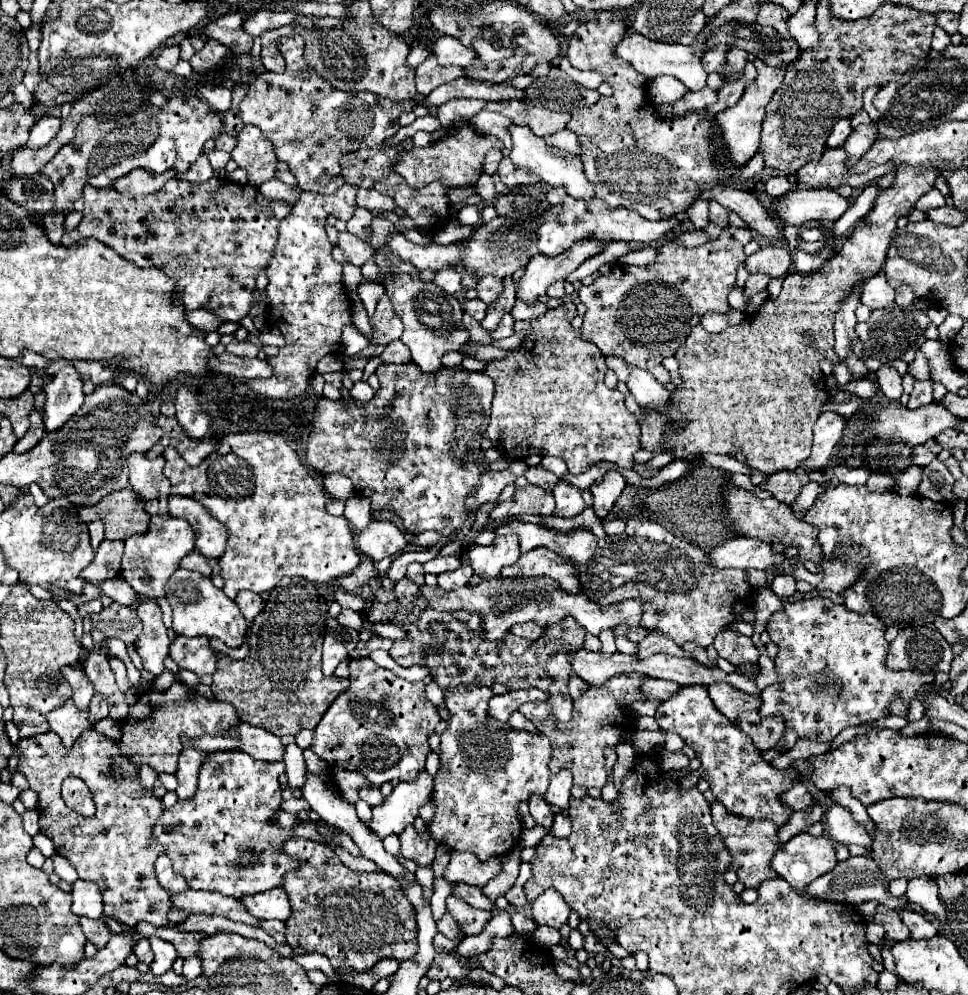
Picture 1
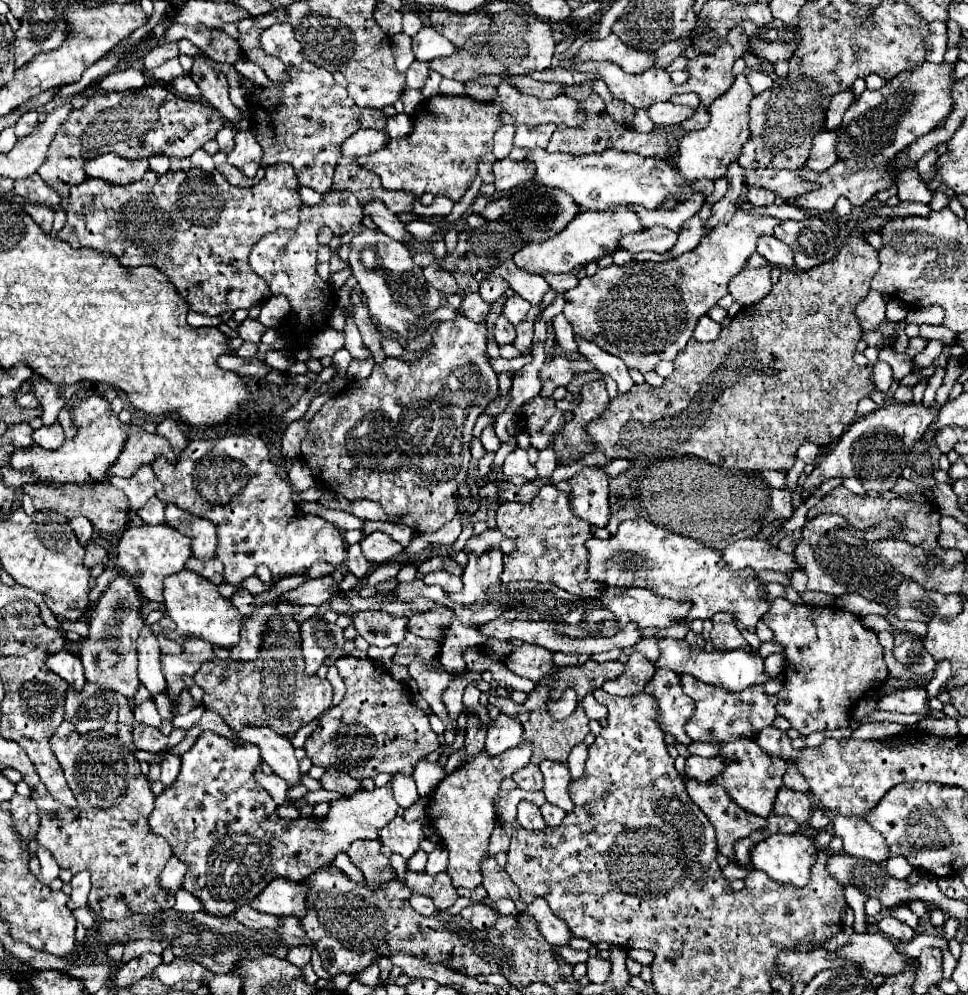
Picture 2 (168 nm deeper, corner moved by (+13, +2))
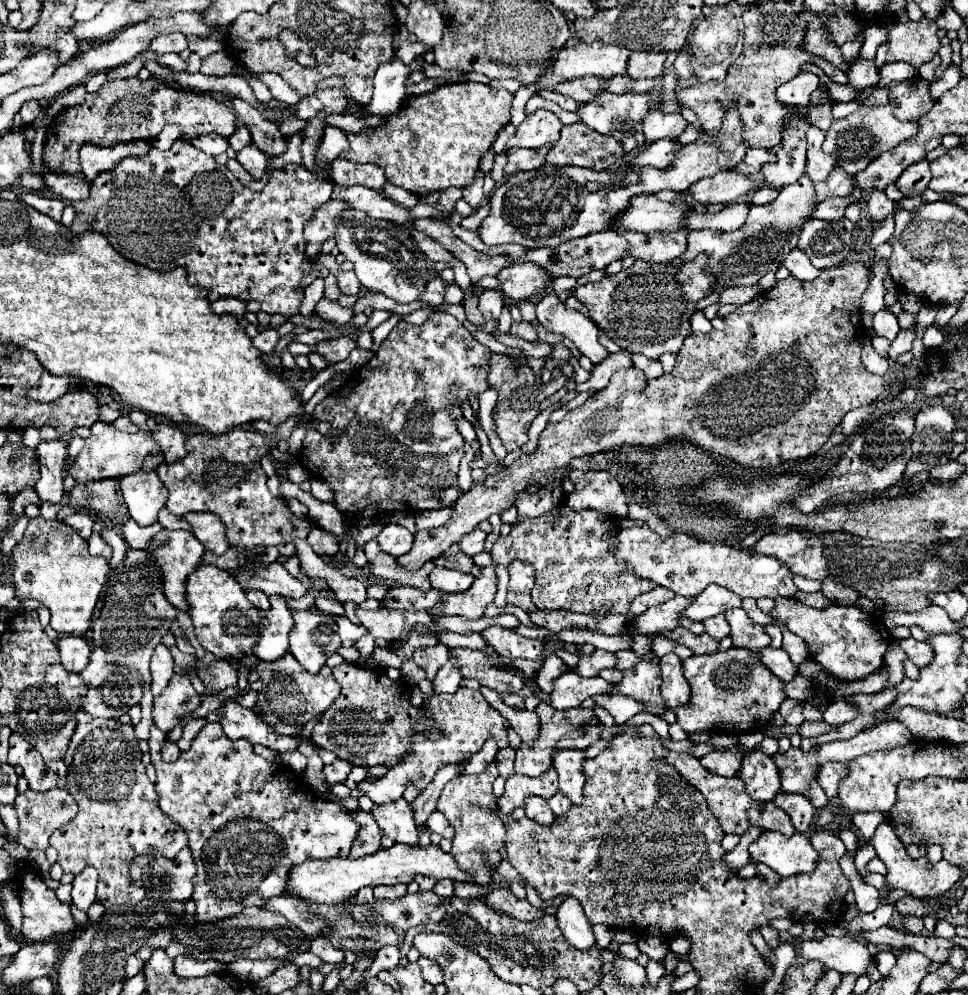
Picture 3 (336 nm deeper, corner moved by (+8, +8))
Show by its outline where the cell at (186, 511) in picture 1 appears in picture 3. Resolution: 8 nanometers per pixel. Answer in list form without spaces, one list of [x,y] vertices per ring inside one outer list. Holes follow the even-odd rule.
[[[186,513],[184,519],[190,523],[192,533],[208,551],[222,555],[228,549],[220,517],[216,517],[214,513]]]

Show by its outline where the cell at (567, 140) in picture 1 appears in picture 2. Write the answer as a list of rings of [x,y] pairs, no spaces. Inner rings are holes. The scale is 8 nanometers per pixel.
[[[547,123],[547,125],[539,125],[539,127],[517,127],[515,133],[515,147],[527,147],[527,149],[535,149],[541,147],[545,149],[553,131],[557,129],[557,125]]]

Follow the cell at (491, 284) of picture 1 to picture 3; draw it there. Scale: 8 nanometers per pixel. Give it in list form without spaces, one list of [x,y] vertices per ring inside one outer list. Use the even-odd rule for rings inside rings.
[[[532,263],[510,265],[498,273],[500,289],[506,297],[522,301],[546,289],[552,281],[552,275]]]

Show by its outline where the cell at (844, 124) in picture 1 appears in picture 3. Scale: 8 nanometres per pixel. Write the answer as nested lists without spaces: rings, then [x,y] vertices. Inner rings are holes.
[[[856,59],[850,65],[848,71],[848,87],[856,89],[856,91],[864,91],[872,85],[876,85],[880,81],[878,69],[874,67],[874,61],[864,61],[864,59]]]

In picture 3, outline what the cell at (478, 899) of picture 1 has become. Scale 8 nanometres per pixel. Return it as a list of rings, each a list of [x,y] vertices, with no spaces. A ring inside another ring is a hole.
[[[440,879],[434,885],[434,893],[440,897],[452,897],[454,895],[454,881],[450,879]]]

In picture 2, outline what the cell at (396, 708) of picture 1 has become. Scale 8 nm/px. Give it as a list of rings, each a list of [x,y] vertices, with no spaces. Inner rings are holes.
[[[345,657],[339,659],[335,667],[339,669],[347,693],[337,707],[331,707],[323,715],[317,731],[305,741],[305,751],[313,765],[325,769],[335,767],[349,773],[353,779],[375,777],[377,773],[411,775],[417,761],[435,751],[441,743],[429,725],[427,713],[411,703],[409,687],[395,681],[383,667],[371,661]]]

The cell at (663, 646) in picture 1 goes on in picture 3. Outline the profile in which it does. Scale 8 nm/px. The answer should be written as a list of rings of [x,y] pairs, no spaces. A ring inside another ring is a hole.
[[[766,647],[766,649],[756,653],[756,659],[782,681],[790,681],[798,673],[796,665],[790,661],[790,657],[788,657],[788,653],[784,649]]]

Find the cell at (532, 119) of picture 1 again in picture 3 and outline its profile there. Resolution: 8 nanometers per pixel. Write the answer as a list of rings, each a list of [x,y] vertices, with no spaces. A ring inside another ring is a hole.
[[[598,93],[594,101],[578,105],[576,115],[584,125],[598,133],[608,133],[618,137],[618,141],[624,139],[626,133],[636,131],[636,123],[642,121],[648,113],[648,101],[650,97],[646,93],[642,95],[612,95],[612,93]]]

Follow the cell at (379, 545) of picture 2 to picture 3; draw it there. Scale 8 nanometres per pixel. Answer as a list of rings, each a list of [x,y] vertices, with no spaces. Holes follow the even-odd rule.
[[[392,523],[392,525],[384,525],[384,529],[376,537],[376,541],[384,553],[388,553],[392,557],[400,557],[412,549],[414,535],[406,527]]]

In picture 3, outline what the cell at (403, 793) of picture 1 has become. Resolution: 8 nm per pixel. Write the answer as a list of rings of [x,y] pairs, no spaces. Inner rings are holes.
[[[206,723],[192,741],[192,747],[184,751],[176,763],[162,760],[162,743],[164,731],[152,725],[148,745],[151,762],[156,765],[156,793],[160,809],[188,833],[188,847],[192,849],[192,857],[198,867],[198,873],[192,879],[192,899],[196,903],[198,921],[216,921],[238,915],[248,905],[264,905],[270,897],[286,891],[290,869],[308,859],[328,861],[332,857],[348,857],[360,831],[354,813],[344,811],[334,801],[314,797],[298,775],[294,781],[280,765],[258,757],[250,741],[230,741],[224,737],[220,723]]]

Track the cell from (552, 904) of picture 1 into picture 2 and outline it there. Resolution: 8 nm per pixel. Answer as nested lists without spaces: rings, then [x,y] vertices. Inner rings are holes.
[[[535,899],[535,903],[527,905],[527,911],[525,911],[525,913],[533,915],[533,917],[537,919],[539,931],[543,933],[543,937],[545,937],[551,945],[555,945],[555,947],[569,945],[569,939],[573,937],[571,929],[567,927],[567,923],[565,923],[561,917],[557,917],[557,915],[549,909],[549,905],[547,905],[545,899]]]

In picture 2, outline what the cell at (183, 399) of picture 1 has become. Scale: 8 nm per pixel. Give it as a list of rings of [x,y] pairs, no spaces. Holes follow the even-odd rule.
[[[165,417],[165,419],[157,425],[157,435],[165,437],[177,453],[181,453],[181,451],[187,447],[185,435],[181,433],[181,429],[177,427],[177,423],[175,423],[171,417]]]

